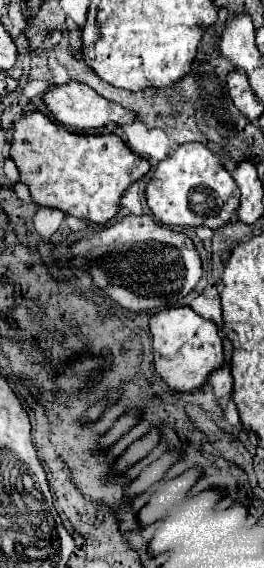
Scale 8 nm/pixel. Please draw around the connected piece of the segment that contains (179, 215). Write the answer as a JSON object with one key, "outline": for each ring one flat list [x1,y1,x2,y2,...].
{"outline":[[188,142,180,144,168,154,154,170,146,186,146,202,152,214,166,226,198,226,220,228,230,222,232,212,238,208,238,186,234,178,224,170,220,158,204,144]]}

